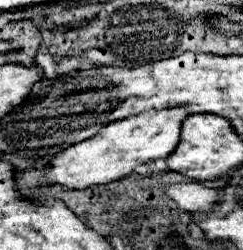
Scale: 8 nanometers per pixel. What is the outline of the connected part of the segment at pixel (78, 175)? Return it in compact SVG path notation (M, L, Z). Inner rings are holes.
M173 107L173 109L153 109L133 115L129 119L113 121L99 131L99 135L75 143L73 147L63 149L49 161L47 183L61 185L63 189L87 189L101 183L111 183L123 179L133 173L137 165L155 159L167 159L179 143L179 131L185 115L189 115L189 107Z

